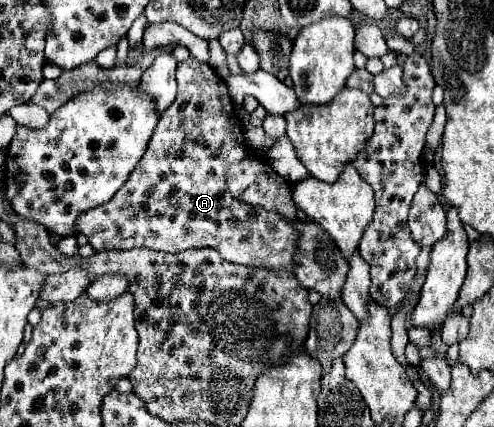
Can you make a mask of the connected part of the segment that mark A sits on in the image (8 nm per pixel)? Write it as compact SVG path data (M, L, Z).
M186 59L182 63L178 63L176 67L176 81L178 81L178 97L176 101L168 107L168 111L164 111L164 115L160 115L160 121L154 129L154 135L150 139L150 145L144 153L144 157L140 159L140 167L136 167L136 171L132 171L132 175L128 177L128 183L104 205L100 207L94 207L92 211L86 211L82 217L80 217L80 233L84 233L90 241L90 245L96 249L96 251L106 251L106 249L134 249L134 247L146 247L146 249L152 249L152 251L166 251L166 253L180 253L184 249L194 249L194 247L210 247L214 251L218 251L226 261L230 263L236 263L236 265L248 265L248 267L264 267L264 269L276 269L276 271L288 271L292 273L294 271L294 253L296 253L296 241L298 241L298 231L296 231L296 225L288 219L284 219L284 215L280 215L278 211L272 211L272 223L270 223L270 211L266 211L264 207L254 207L254 205L248 205L248 203L242 203L238 199L234 199L226 187L226 169L230 163L234 161L240 161L246 157L246 141L244 141L244 135L242 135L242 125L240 121L236 119L234 115L234 105L232 105L232 99L228 95L228 87L226 83L216 75L216 71L206 65L206 63L200 63L196 59Z

